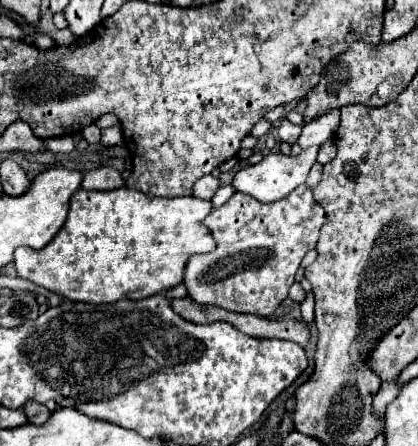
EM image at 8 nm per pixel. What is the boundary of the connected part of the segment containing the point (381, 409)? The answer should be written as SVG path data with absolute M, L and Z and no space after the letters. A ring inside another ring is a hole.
M382 385L384 389L380 389L378 393L376 393L376 397L374 397L374 413L376 413L376 417L380 417L380 421L384 423L386 419L384 419L384 413L386 413L386 407L396 399L396 395L398 395L398 391L400 389L396 389L394 385Z

